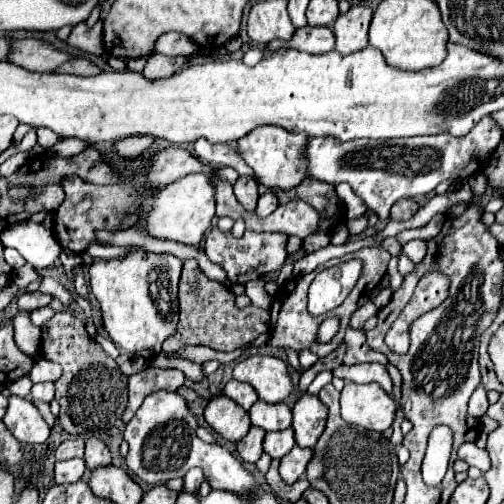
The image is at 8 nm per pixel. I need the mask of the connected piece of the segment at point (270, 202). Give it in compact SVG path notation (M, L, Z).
M267 190L265 194L261 194L261 196L259 196L259 204L257 204L257 210L255 210L255 212L257 212L259 216L269 216L277 206L279 206L277 196L275 196L273 192L269 192L269 190Z

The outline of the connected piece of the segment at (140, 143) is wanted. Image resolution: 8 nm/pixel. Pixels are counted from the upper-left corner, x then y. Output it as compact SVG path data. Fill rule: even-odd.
M127 136L127 138L121 138L113 144L113 152L117 152L121 158L127 158L127 160L135 160L139 158L147 148L153 146L153 138L151 136Z

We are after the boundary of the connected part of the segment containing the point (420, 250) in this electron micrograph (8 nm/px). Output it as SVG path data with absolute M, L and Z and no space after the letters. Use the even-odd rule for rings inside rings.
M411 240L403 246L403 254L409 256L413 262L421 262L427 252L427 242L425 240Z

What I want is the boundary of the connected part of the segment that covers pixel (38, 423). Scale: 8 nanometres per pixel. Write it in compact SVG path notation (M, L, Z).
M9 396L9 408L3 418L7 430L23 444L41 444L49 438L49 426L37 406L21 396Z

